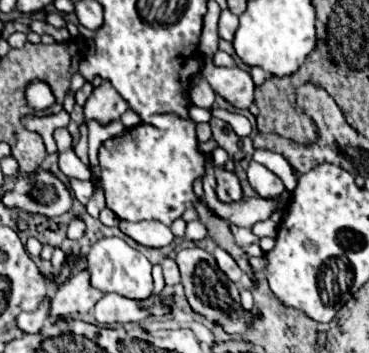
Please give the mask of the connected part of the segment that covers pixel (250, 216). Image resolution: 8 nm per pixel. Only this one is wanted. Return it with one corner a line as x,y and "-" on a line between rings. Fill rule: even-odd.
205,153
207,157
207,169
205,169
205,175
203,175
203,189
205,189
205,203
209,205
209,209
227,219
229,223
233,225
239,225
239,227
253,227
257,221
265,221
269,219
275,211
281,211
287,201
289,201
289,193
283,191
279,195
279,199
263,199
263,197
253,197
253,199
241,199
237,203
231,203
231,205
223,205
215,192
216,178
215,178
215,165
213,165
213,159
211,153

